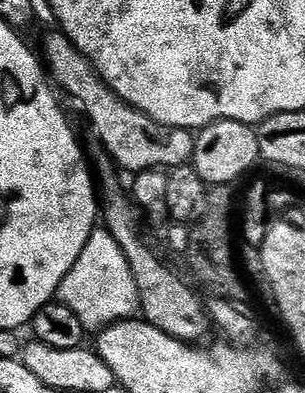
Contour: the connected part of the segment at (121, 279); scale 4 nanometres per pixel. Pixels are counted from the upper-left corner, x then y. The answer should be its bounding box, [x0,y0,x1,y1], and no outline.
[57,229,140,331]

